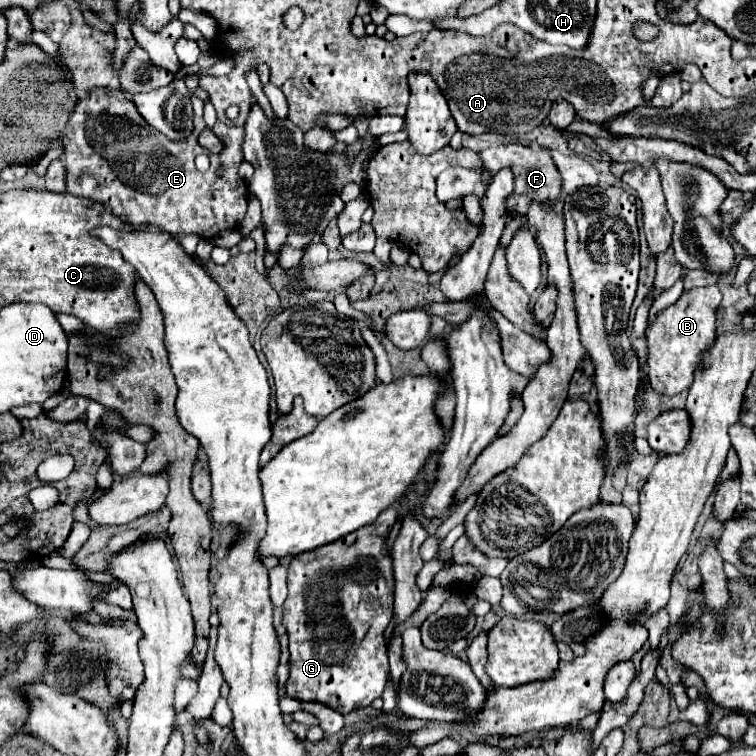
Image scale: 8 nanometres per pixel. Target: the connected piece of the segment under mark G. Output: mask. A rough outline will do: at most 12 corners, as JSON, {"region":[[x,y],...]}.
{"region":[[396,509],[288,565],[288,697],[388,681]]}

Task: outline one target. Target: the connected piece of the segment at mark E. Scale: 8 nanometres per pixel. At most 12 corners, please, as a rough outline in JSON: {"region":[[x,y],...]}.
{"region":[[120,89],[78,101],[68,193],[132,225],[212,239],[248,207],[244,127],[200,173],[194,129],[168,141]]}

